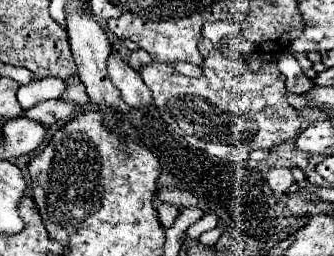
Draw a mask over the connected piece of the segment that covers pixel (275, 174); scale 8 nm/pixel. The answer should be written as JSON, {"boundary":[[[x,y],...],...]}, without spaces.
{"boundary":[[[271,168],[267,172],[267,184],[273,192],[287,192],[287,188],[293,184],[293,174],[291,168]]]}

